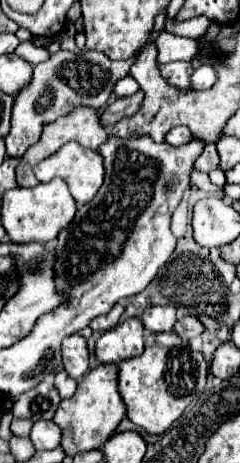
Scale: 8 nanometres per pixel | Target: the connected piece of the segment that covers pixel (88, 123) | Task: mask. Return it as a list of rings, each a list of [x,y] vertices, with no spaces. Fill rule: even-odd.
[[[88,107],[74,109],[70,115],[60,117],[60,119],[54,121],[52,125],[46,125],[44,131],[42,131],[40,141],[38,141],[36,145],[32,145],[32,147],[22,155],[22,159],[20,159],[18,167],[16,167],[16,181],[18,181],[18,187],[36,187],[40,181],[34,179],[34,171],[32,171],[32,169],[34,169],[42,159],[46,159],[48,155],[56,153],[64,143],[68,143],[68,141],[78,141],[78,143],[80,143],[82,147],[86,147],[86,149],[98,149],[106,139],[108,139],[108,135],[106,135],[106,129],[100,125],[100,117],[98,117],[96,109],[88,109]]]

